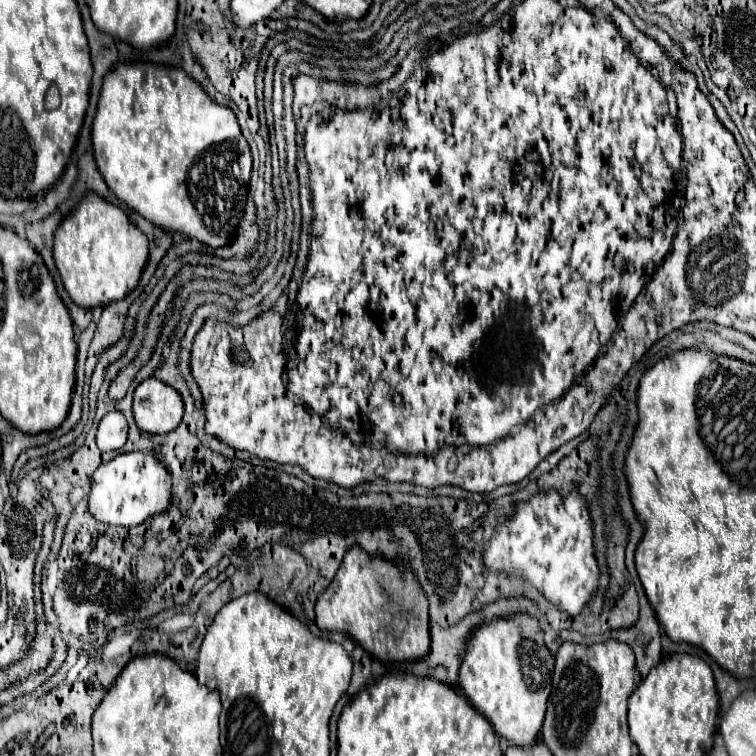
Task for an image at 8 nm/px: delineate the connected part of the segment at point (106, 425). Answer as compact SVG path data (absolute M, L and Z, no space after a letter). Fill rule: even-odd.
M108 412L96 432L96 444L100 452L118 452L126 444L128 424L124 414Z

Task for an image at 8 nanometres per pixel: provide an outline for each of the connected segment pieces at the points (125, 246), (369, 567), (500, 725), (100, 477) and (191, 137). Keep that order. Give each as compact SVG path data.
M84 194L80 206L56 228L52 254L72 302L94 308L120 300L136 288L148 260L148 240L118 206L98 194Z
M352 546L332 584L318 596L316 624L320 630L348 634L366 652L384 662L418 660L430 650L428 598L408 562L396 564L384 556L370 556Z
M516 612L508 618L496 618L496 622L484 622L484 626L468 638L458 684L472 706L494 724L500 736L512 744L530 746L540 736L552 688L552 670L554 654L544 642L538 618Z
M128 452L118 454L114 460L102 464L90 480L88 512L98 520L112 526L136 526L148 516L166 510L170 504L170 478L152 454Z
M119 62L104 76L100 102L92 124L92 148L108 188L152 224L186 232L212 248L234 240L244 214L252 154L230 108L218 106L184 70L151 62Z

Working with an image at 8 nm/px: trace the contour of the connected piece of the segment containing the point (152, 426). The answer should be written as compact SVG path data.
M148 378L134 392L132 412L140 432L168 434L180 424L184 408L174 388L156 378Z

